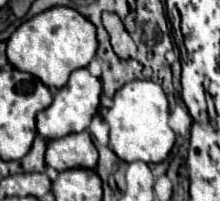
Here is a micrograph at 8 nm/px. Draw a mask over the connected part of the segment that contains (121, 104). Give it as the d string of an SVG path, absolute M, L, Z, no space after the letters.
M148 79L126 83L122 89L118 89L118 95L114 95L114 105L106 115L106 121L110 125L110 147L126 163L164 161L176 139L174 131L168 125L168 115L168 99L158 83Z

